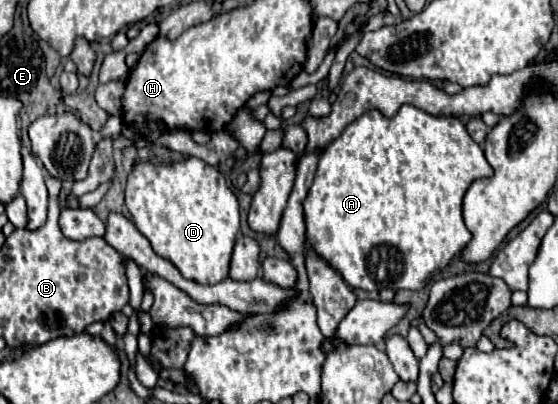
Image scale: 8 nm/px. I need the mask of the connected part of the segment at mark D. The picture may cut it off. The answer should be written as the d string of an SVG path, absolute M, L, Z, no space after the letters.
M188 157L170 165L138 161L128 177L126 207L138 231L152 243L152 249L164 259L172 261L184 277L194 277L194 281L204 285L216 285L228 277L234 241L240 231L240 213L236 195L230 191L224 175L216 167L204 163L198 157Z

